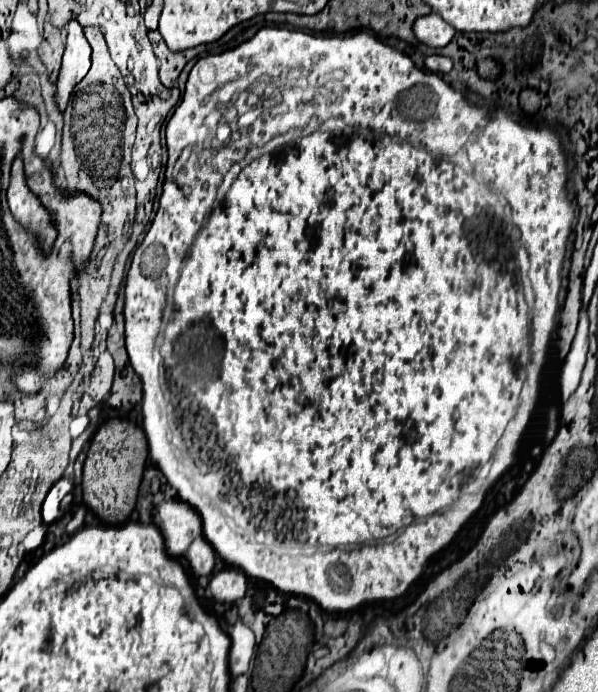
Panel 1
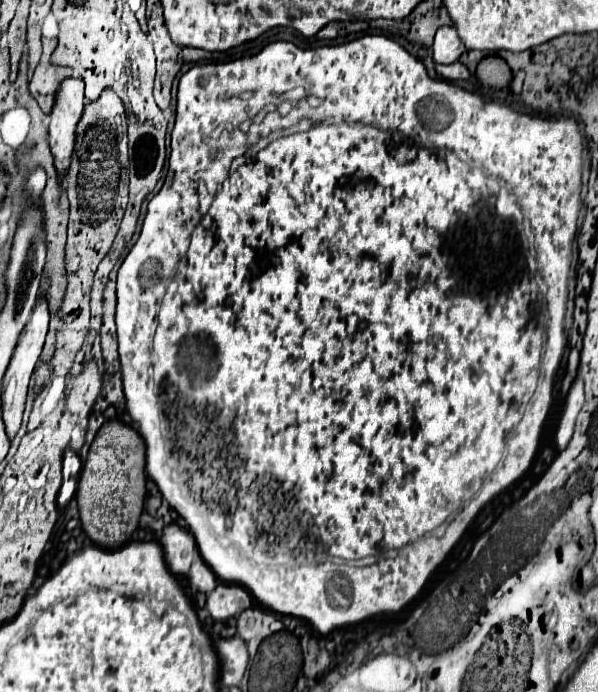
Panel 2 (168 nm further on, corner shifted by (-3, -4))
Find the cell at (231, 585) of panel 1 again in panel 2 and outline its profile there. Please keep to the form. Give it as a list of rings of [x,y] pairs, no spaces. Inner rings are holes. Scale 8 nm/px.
[[[220,584],[214,592],[210,592],[206,602],[210,616],[218,622],[234,618],[250,606],[252,606],[250,594],[240,586],[228,586],[228,584]]]

